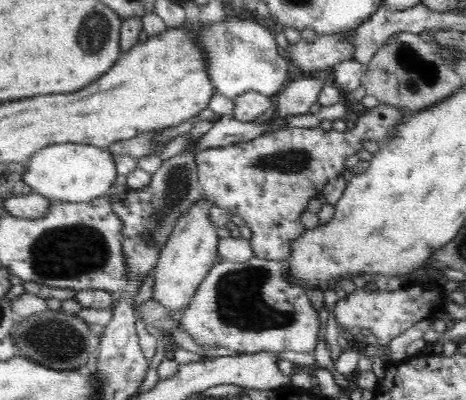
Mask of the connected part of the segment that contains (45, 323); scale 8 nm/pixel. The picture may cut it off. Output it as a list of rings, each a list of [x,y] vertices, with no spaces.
[[[45,310],[27,317],[16,319],[12,332],[22,357],[35,360],[52,370],[80,370],[88,366],[90,354],[98,349],[100,335],[90,330],[84,319],[70,315],[67,311]]]

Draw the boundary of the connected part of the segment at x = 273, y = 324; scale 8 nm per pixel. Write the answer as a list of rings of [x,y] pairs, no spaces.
[[[258,257],[248,262],[222,259],[210,268],[180,321],[198,346],[256,353],[294,351],[314,354],[318,342],[318,311],[302,285],[288,281],[286,261]]]

